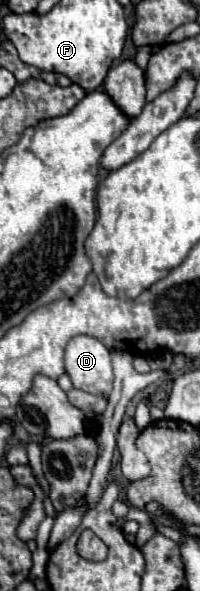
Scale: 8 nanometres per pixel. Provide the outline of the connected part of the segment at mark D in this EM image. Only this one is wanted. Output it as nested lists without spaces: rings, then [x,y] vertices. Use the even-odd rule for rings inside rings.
[[[76,335],[64,355],[66,373],[76,389],[92,395],[108,397],[112,391],[112,359],[110,349],[90,335]]]

